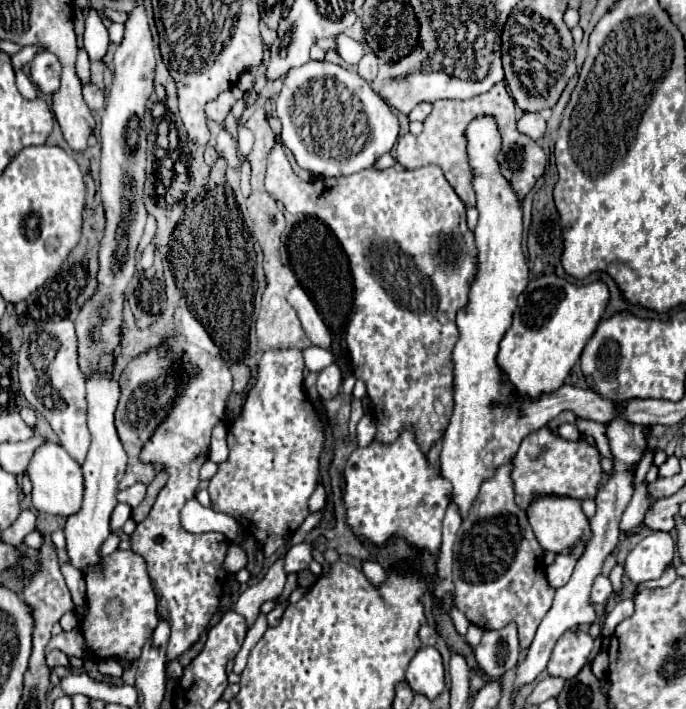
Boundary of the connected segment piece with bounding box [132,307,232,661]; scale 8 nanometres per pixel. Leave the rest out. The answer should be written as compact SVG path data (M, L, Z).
M180 307L176 311L174 331L176 337L172 341L166 341L164 345L172 351L188 353L190 361L198 365L200 373L198 377L186 379L186 385L180 393L180 399L174 403L172 413L142 449L142 461L164 465L164 469L168 471L168 483L158 493L150 515L142 523L138 523L136 531L132 533L132 551L142 555L148 565L150 583L158 597L158 615L164 617L172 627L168 641L168 661L176 659L192 643L198 641L200 633L208 627L208 621L212 619L220 603L222 581L226 577L226 573L220 569L220 563L226 555L228 539L222 533L188 533L180 525L180 511L184 503L196 495L196 487L200 483L198 471L200 465L208 459L210 433L222 419L226 399L232 391L232 375L224 365L218 347L186 307Z

